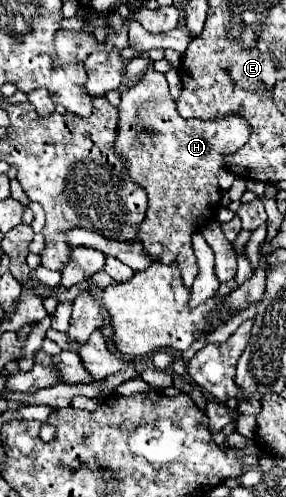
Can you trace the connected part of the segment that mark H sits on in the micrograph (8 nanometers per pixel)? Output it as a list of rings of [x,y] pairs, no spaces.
[[[149,68],[143,78],[129,88],[127,92],[121,94],[121,104],[119,104],[119,128],[117,128],[117,140],[115,140],[115,150],[119,156],[127,160],[127,172],[133,182],[145,188],[149,196],[149,210],[147,218],[139,228],[139,240],[143,242],[143,248],[147,254],[155,256],[163,264],[179,264],[183,280],[195,280],[199,268],[197,268],[197,258],[191,248],[191,236],[199,232],[203,226],[207,226],[221,202],[221,190],[217,184],[217,174],[223,166],[223,158],[235,150],[239,150],[251,134],[251,126],[243,116],[231,114],[225,118],[219,118],[215,122],[205,122],[205,120],[185,120],[179,116],[177,106],[169,94],[169,86],[165,80],[165,74]]]

